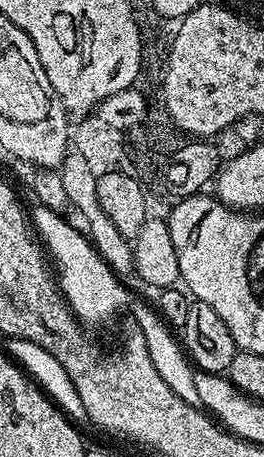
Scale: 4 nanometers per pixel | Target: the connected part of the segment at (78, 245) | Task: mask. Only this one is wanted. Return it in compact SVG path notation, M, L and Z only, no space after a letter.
M35 205L35 210L30 214L30 222L47 250L51 261L54 263L58 277L58 285L62 290L69 306L75 312L77 318L85 325L110 323L132 300L129 290L122 284L123 279L115 274L109 265L101 258L101 254L92 246L87 235L72 226L64 216L56 210L45 206Z

